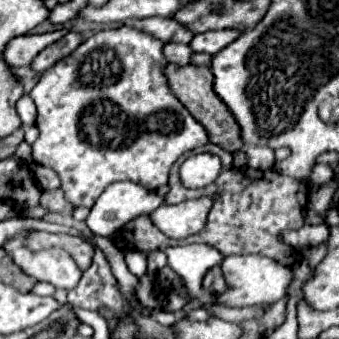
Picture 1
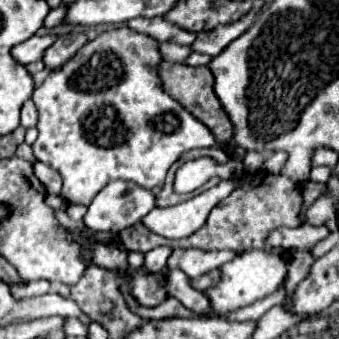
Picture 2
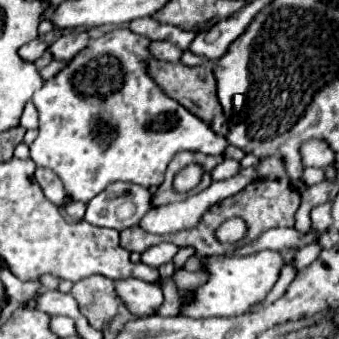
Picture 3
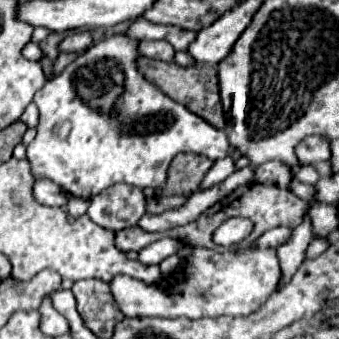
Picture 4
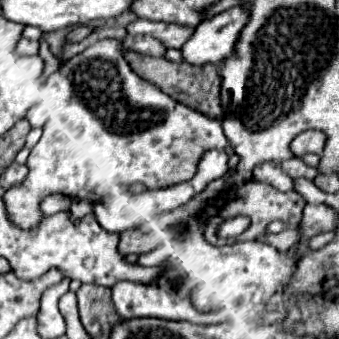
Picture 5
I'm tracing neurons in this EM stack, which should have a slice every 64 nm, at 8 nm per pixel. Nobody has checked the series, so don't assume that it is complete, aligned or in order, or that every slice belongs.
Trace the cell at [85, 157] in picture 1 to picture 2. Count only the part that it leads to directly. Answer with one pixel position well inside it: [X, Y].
[104, 118]

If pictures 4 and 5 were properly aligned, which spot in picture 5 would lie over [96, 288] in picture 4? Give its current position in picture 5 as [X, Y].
[99, 292]

